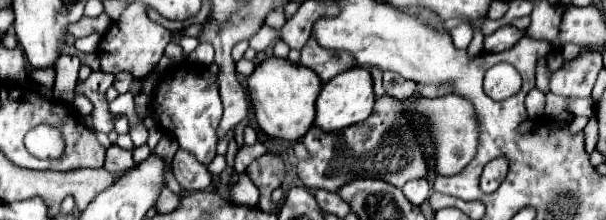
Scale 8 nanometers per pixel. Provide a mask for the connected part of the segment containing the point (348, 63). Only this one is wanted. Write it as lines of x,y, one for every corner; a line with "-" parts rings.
312,37
310,41
304,45
302,49
302,57
300,57
300,65
310,67
312,71
318,73
318,77
322,79
322,83
330,81
332,77
336,77
340,71
346,71
354,65
354,57
346,51
330,51
320,47

